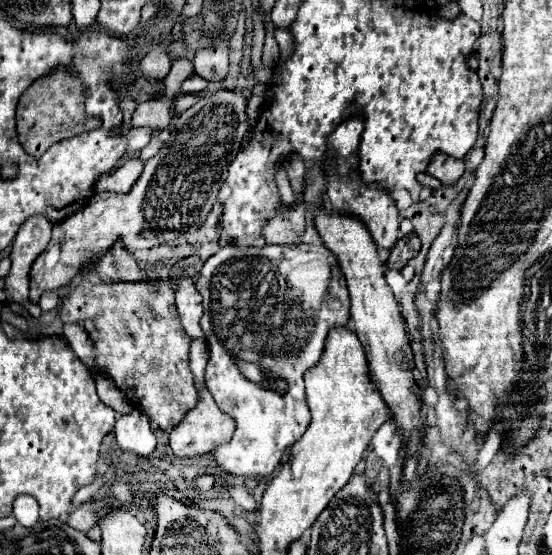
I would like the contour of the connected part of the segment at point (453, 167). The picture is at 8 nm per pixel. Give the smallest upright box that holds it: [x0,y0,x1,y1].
[428,154,464,186]

